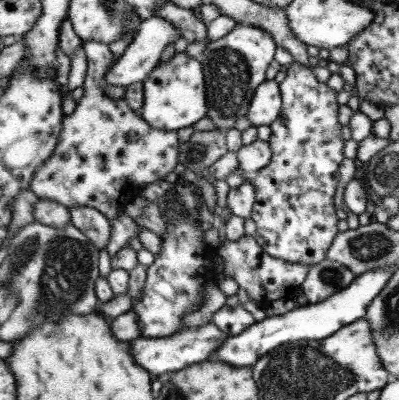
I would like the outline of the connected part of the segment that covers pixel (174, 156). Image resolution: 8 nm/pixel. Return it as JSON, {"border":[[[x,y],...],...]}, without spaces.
{"border":[[[87,41],[83,45],[87,58],[88,71],[84,80],[85,94],[77,102],[71,114],[64,118],[64,133],[60,135],[58,147],[54,155],[40,167],[31,181],[31,190],[39,198],[46,198],[67,205],[70,209],[86,206],[101,211],[106,218],[114,221],[118,216],[126,214],[127,205],[132,203],[146,185],[163,180],[174,167],[182,162],[181,141],[176,131],[156,129],[144,119],[140,112],[131,108],[125,97],[113,99],[106,94],[102,87],[108,71],[114,64],[114,54],[108,44]]]}

